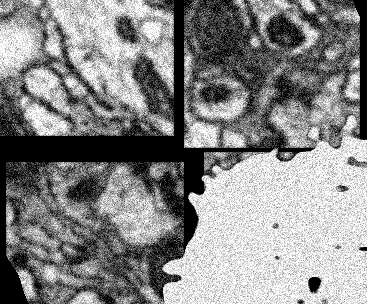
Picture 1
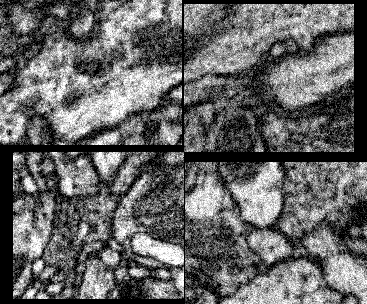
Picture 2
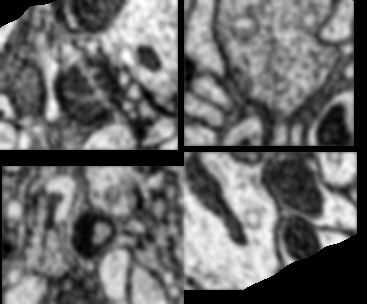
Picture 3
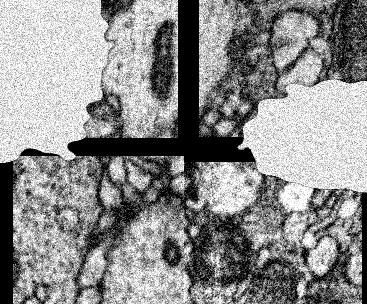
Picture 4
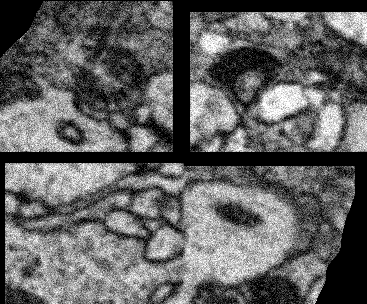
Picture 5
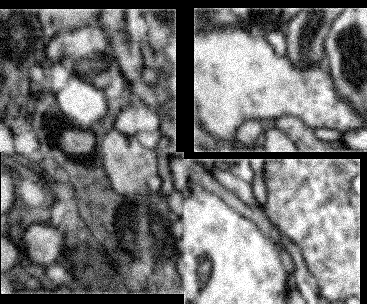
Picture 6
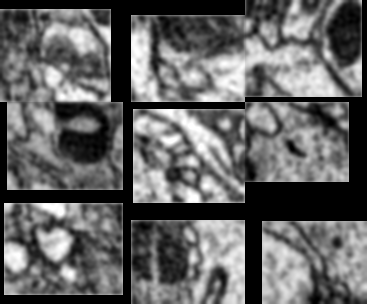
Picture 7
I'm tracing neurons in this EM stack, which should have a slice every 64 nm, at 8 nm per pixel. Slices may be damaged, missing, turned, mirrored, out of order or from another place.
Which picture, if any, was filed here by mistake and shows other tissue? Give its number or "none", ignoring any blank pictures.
2

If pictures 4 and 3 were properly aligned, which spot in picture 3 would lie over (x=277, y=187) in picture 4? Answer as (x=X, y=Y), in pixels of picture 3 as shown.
(x=78, y=189)

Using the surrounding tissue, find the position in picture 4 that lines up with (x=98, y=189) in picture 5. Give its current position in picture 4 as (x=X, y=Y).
(x=129, y=221)

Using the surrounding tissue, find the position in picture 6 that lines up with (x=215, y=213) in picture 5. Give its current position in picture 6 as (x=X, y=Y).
(x=216, y=100)

